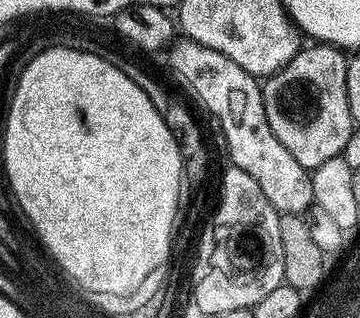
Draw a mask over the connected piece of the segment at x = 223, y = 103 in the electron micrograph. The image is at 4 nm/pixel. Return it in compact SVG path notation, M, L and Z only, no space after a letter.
M174 41L168 47L168 54L170 68L185 81L186 88L193 90L194 96L217 117L225 133L225 142L229 145L228 161L247 172L247 176L259 184L263 196L267 196L278 214L304 215L314 205L311 177L299 164L299 160L295 160L295 156L291 156L291 152L279 144L279 136L271 132L258 79L239 68L235 60L227 60L223 52L215 52L198 42Z

